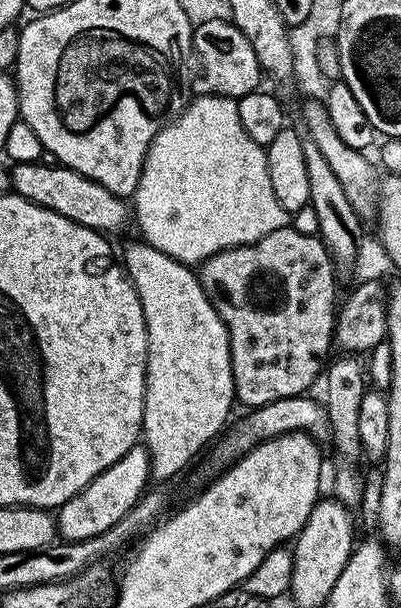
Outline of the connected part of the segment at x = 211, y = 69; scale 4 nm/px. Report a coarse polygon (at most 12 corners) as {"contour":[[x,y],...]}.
{"contour":[[223,18],[198,23],[202,89],[238,100],[260,89],[251,41]]}

